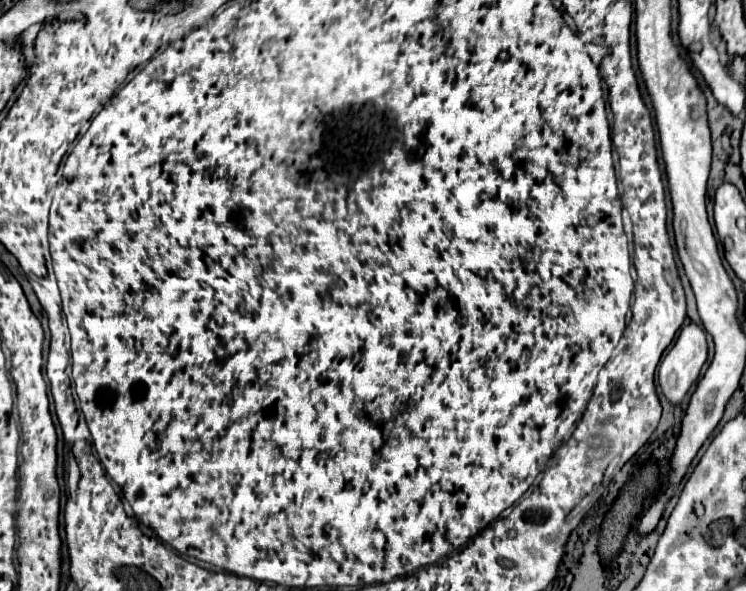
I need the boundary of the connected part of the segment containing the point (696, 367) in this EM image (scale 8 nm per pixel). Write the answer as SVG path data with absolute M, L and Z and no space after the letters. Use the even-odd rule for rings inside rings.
M692 323L682 327L676 343L658 369L660 389L672 405L680 405L690 387L698 381L702 365L706 363L706 355L708 347L704 329Z

